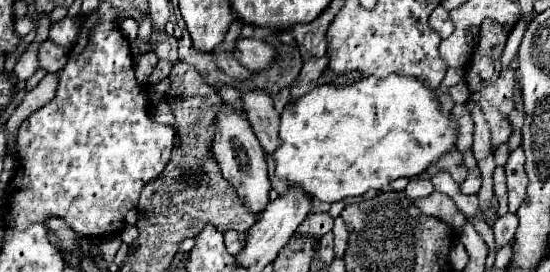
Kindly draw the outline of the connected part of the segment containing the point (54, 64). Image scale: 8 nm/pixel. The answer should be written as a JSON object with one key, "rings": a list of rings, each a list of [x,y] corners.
{"rings":[[[47,39],[39,49],[39,63],[41,63],[41,69],[49,73],[57,73],[67,63],[67,49]]]}

